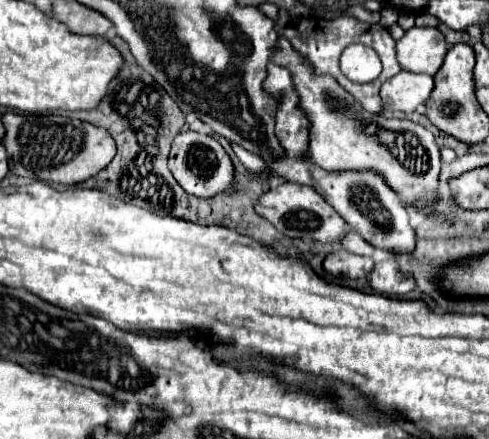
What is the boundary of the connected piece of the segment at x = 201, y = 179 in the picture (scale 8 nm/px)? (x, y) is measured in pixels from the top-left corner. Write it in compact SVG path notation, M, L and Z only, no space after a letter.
M192 130L180 132L174 138L168 166L170 166L170 172L174 174L176 182L188 194L194 194L200 198L212 198L218 192L226 192L226 190L230 190L230 186L234 182L232 162L226 154L226 150L220 146L220 142L208 134L200 134L200 132L192 132Z

